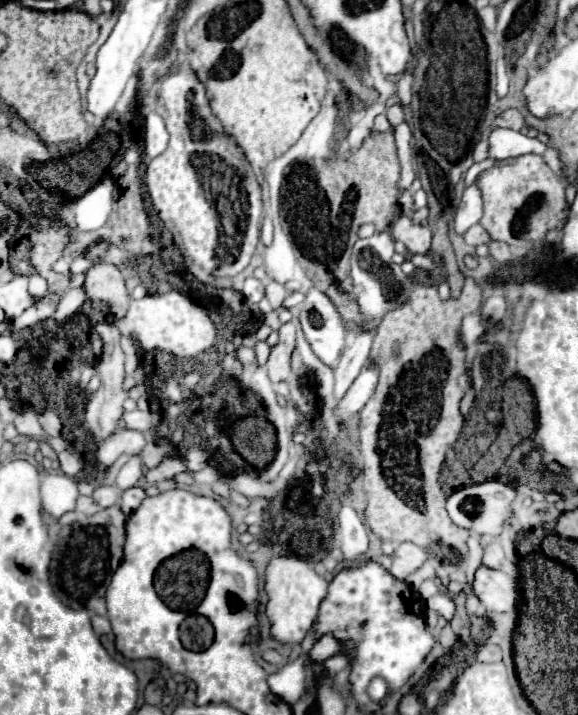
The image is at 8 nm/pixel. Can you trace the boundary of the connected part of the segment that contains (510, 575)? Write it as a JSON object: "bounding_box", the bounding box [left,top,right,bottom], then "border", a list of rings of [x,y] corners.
{"bounding_box":[474,564,520,612],"border":[[[504,564],[500,570],[480,566],[476,572],[474,592],[488,610],[518,612],[520,608],[520,580],[512,564]]]}

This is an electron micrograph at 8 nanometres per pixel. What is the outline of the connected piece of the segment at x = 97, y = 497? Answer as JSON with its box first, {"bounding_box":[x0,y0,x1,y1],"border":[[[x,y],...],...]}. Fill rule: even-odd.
{"bounding_box":[92,484,122,508],"border":[[[114,484],[100,486],[100,488],[96,488],[96,492],[92,494],[94,502],[96,502],[100,508],[110,508],[110,506],[118,504],[120,496],[122,496],[122,490],[120,490],[118,486],[114,486]]]}

